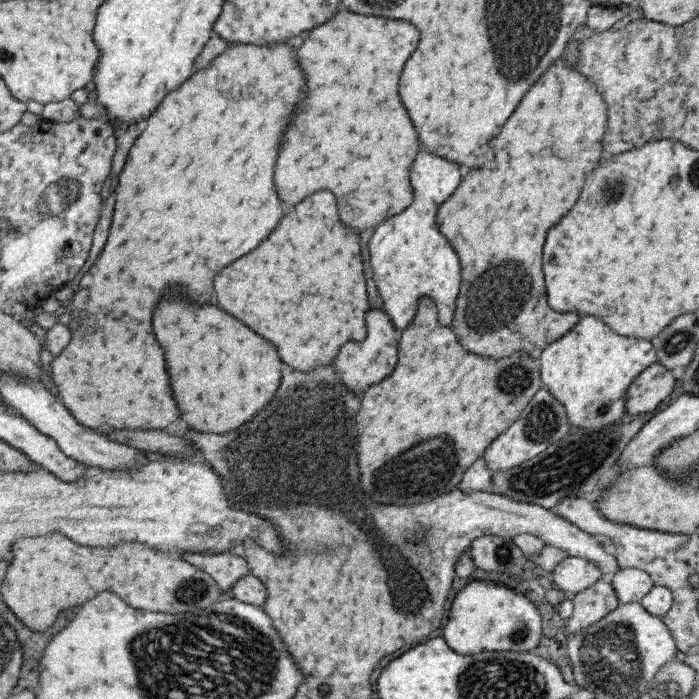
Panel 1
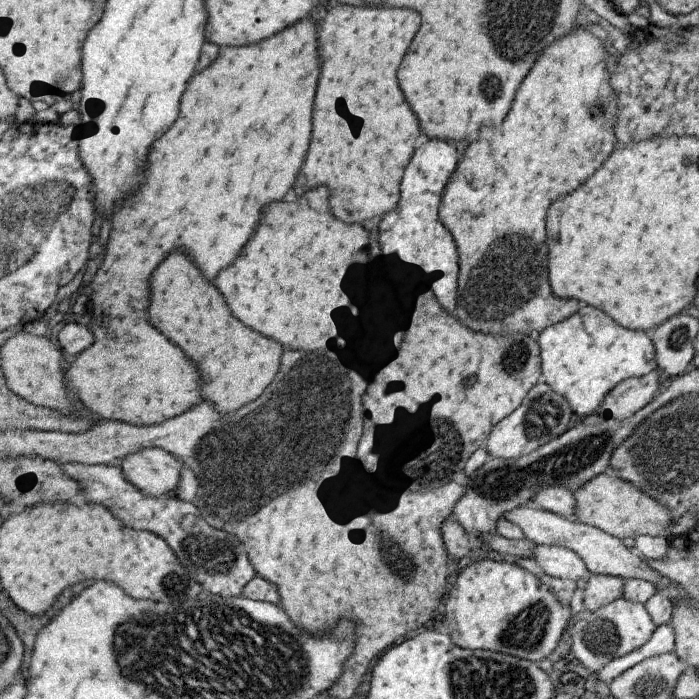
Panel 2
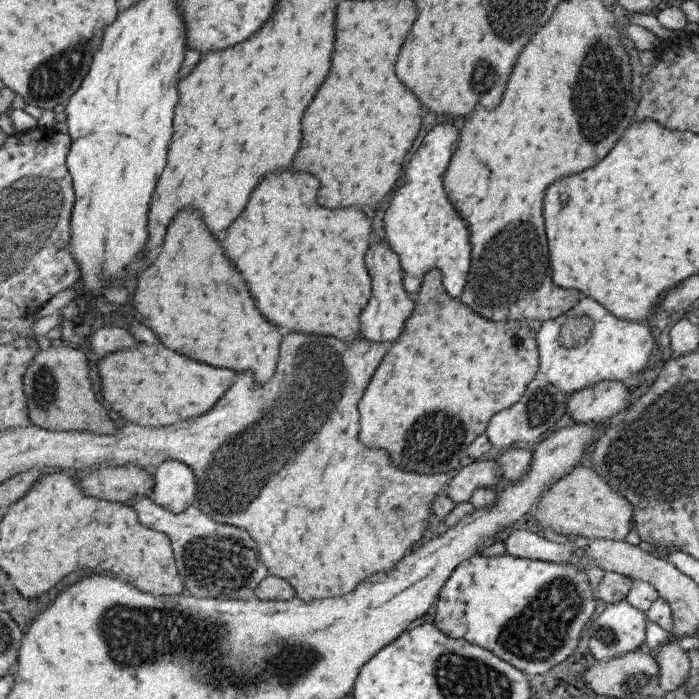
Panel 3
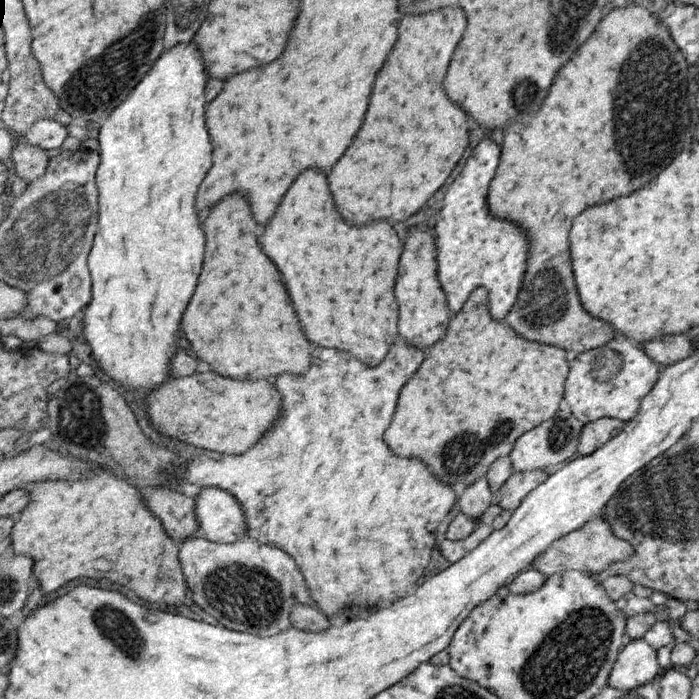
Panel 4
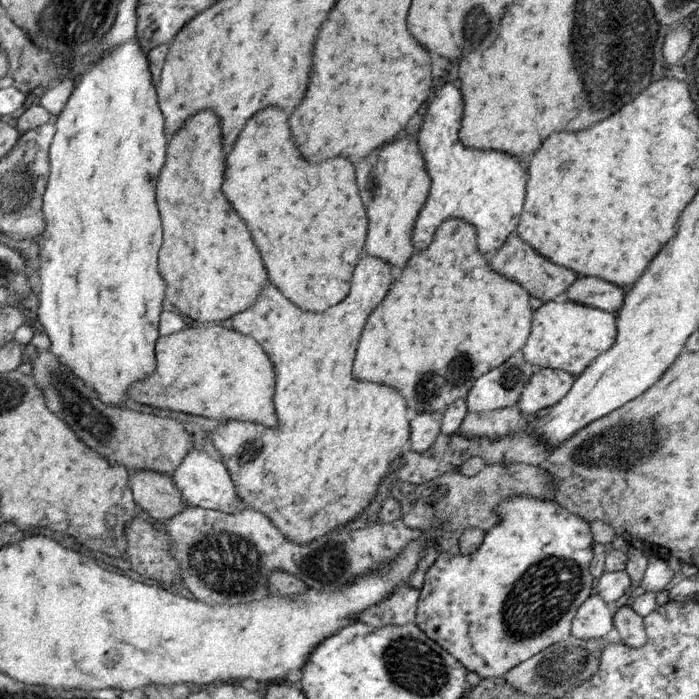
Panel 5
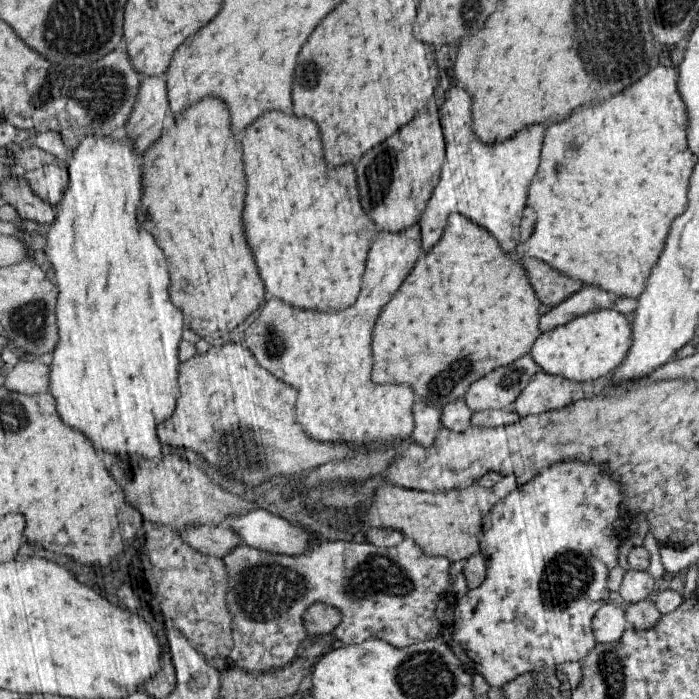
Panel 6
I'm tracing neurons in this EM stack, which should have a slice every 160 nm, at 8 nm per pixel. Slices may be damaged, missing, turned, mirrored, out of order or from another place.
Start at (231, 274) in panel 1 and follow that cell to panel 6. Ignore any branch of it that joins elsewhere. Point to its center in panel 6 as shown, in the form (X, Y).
(306, 220)

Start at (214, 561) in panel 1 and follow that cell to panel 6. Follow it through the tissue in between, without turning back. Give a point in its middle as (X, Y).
(391, 594)

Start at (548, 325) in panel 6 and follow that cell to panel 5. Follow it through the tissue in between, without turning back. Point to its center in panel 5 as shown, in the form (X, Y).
(594, 292)

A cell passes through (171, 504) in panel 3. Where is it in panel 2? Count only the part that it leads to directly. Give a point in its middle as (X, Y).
(155, 472)

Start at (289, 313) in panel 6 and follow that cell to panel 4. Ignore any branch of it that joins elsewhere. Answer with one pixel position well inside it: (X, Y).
(363, 523)

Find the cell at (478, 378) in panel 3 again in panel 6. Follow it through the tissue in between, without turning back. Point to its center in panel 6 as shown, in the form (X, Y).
(468, 302)

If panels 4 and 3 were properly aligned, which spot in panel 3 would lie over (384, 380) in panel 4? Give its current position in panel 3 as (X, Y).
(356, 350)

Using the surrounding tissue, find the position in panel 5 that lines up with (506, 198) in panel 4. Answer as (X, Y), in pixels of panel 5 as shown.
(466, 149)

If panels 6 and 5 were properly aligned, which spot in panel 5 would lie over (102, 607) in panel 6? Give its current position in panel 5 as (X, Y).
(80, 578)

